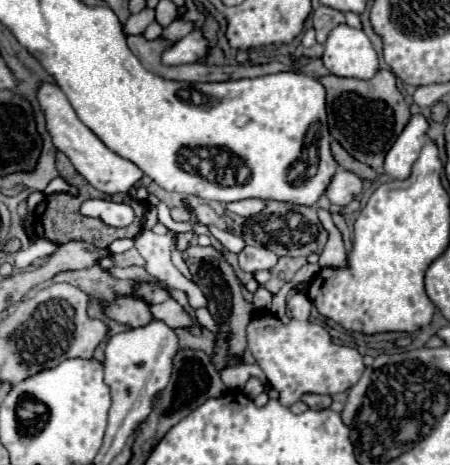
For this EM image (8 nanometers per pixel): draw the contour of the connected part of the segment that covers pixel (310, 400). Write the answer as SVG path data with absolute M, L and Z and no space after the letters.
M305 394L303 402L311 408L311 410L323 410L331 406L331 396L319 396L319 394Z

